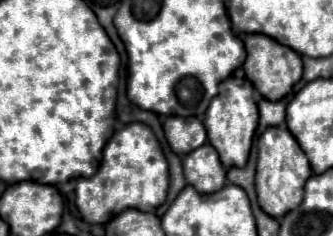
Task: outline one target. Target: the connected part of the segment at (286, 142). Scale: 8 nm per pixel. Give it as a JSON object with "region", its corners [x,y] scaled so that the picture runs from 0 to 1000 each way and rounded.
{"region":[[[808,534],[772,593],[772,754],[766,754],[766,788],[772,788],[772,831],[778,831],[778,873],[808,907],[808,915],[850,915],[856,898],[892,881],[892,864],[904,864],[910,847],[910,788],[916,763],[934,746],[934,703],[928,678],[916,661],[916,644],[904,636],[904,619],[892,610],[892,593],[880,585],[880,568],[850,542],[850,534]]]}

